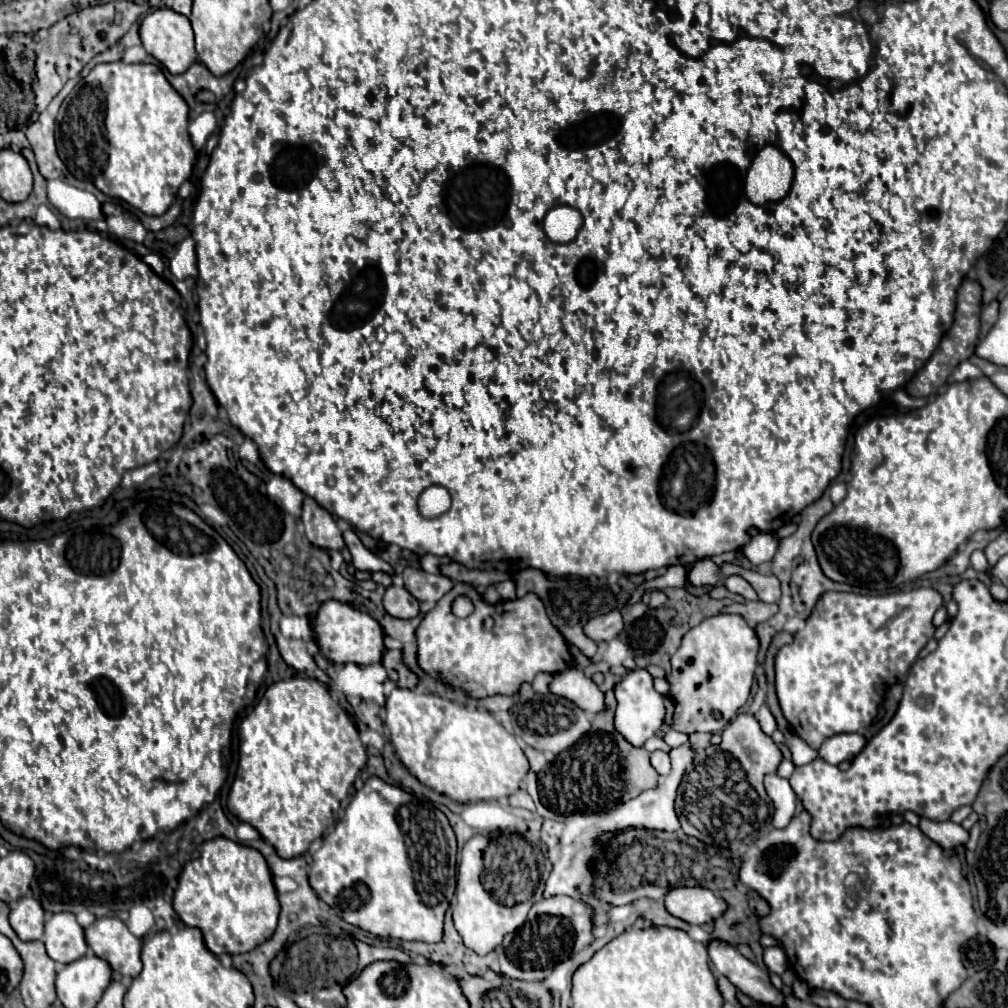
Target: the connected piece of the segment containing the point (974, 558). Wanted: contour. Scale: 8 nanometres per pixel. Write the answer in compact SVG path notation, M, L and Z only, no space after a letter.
M976 550L976 552L972 552L972 556L970 556L970 566L974 568L974 570L978 570L978 572L986 572L990 566L988 566L988 560L984 558L984 552L982 550Z

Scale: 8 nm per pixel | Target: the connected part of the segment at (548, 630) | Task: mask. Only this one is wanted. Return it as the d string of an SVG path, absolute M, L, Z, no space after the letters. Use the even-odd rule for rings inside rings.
M464 584L464 596L472 600L474 612L466 618L456 618L452 614L452 602L456 598L456 590L448 592L420 622L420 630L416 630L418 638L418 664L424 672L442 678L450 686L458 686L466 690L474 698L494 696L494 694L514 694L518 692L522 682L532 682L538 672L556 674L572 666L572 656L568 652L568 644L560 630L548 622L544 604L534 594L526 594L524 598L500 602L500 604L486 604L482 596L468 584ZM492 618L494 626L486 628L486 620Z

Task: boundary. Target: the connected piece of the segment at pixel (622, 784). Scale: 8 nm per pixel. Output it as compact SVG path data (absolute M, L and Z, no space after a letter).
M606 692L606 706L592 718L592 728L574 746L558 754L554 762L546 764L542 780L538 784L540 802L554 816L570 816L574 812L604 812L636 798L642 790L656 786L658 774L650 764L650 754L644 748L636 748L624 740L624 736L614 728L614 708L616 698Z

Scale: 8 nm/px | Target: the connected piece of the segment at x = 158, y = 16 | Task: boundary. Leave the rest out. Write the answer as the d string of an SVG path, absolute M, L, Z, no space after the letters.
M158 8L148 14L140 26L140 38L146 52L152 54L158 62L162 62L162 66L166 66L170 74L182 74L184 70L188 70L188 66L192 66L192 62L196 62L194 32L190 20L170 8Z

